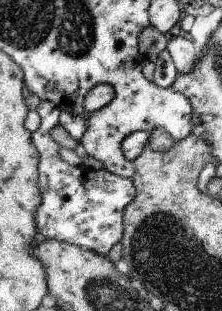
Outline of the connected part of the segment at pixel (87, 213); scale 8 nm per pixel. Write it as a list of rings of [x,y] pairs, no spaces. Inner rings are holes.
[[[41,101],[36,111],[41,125],[33,133],[33,143],[37,143],[37,150],[41,151],[42,198],[41,211],[37,211],[37,229],[45,239],[57,239],[106,256],[124,238],[124,210],[133,202],[136,193],[132,179],[113,175],[103,168],[97,185],[85,185],[83,171],[61,159],[61,148],[50,135],[60,124],[60,106]]]

